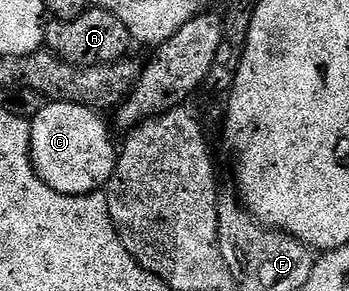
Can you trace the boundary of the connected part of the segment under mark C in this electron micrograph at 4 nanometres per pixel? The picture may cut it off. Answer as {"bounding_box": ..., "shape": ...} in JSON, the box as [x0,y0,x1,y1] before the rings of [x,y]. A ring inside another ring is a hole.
{"bounding_box":[30,102,118,195],"shape":[[[45,102],[45,105],[30,122],[32,124],[32,167],[36,176],[50,189],[63,195],[89,195],[107,188],[112,174],[116,172],[118,143],[112,140],[108,127],[104,124],[105,116],[92,110],[91,107],[73,103]]]}

